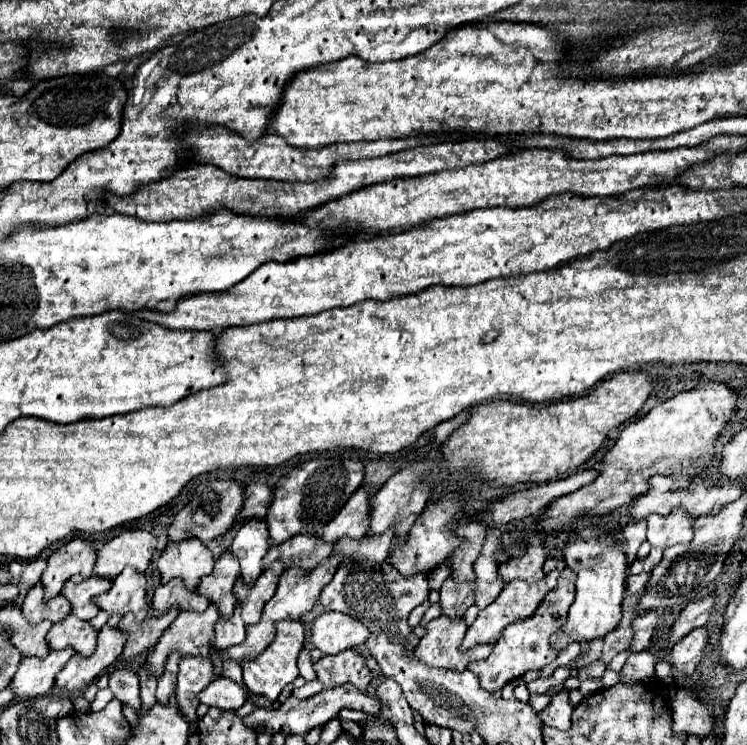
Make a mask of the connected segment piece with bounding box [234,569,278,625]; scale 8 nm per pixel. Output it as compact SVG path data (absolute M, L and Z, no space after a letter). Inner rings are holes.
M278 569L264 571L254 587L244 587L238 579L234 585L234 595L242 603L242 619L246 625L256 625L262 617L264 605L274 597L278 587Z

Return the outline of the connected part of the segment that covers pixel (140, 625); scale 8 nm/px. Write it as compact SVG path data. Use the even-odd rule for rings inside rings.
M164 613L164 617L150 617L146 621L132 621L132 617L122 617L118 629L128 635L128 641L120 659L140 659L142 653L158 643L176 615L178 613Z

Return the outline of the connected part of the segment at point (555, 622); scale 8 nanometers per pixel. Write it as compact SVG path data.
M556 561L556 567L560 569L558 587L546 595L546 599L540 603L540 609L534 613L534 617L530 617L528 621L516 621L516 623L508 625L508 629L504 629L504 635L500 637L500 643L494 645L490 657L468 665L468 669L480 677L480 685L484 689L488 689L490 693L496 689L502 689L508 681L522 677L526 671L540 671L542 667L546 667L548 663L552 663L556 659L558 651L554 651L550 647L550 635L554 631L558 631L560 625L564 625L564 621L568 617L568 609L570 609L570 605L574 601L574 593L576 593L574 591L576 575L572 573L572 569L566 567L562 561Z

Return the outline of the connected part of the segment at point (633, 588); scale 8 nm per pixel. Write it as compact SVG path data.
M640 573L640 575L628 575L628 579L626 579L626 587L628 587L628 591L632 593L632 595L640 595L642 591L644 591L644 585L646 585L646 581L648 581L648 573Z

